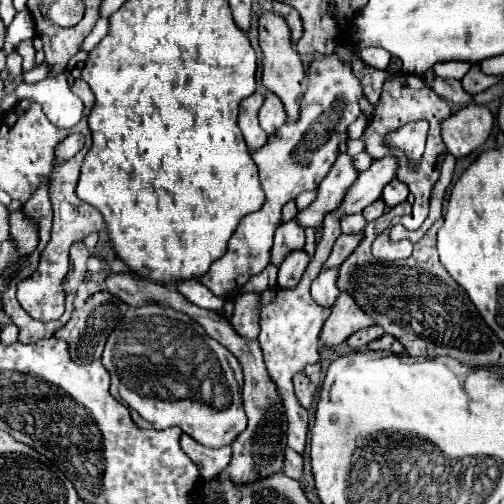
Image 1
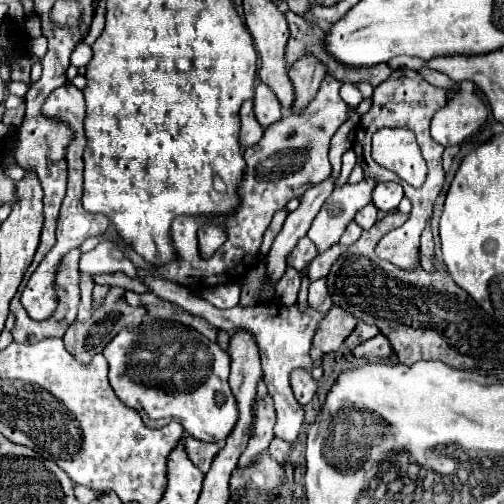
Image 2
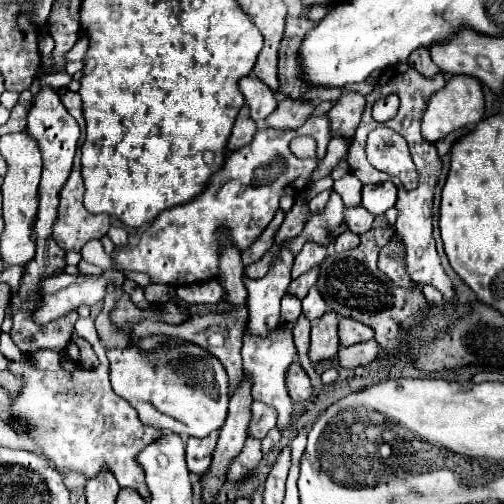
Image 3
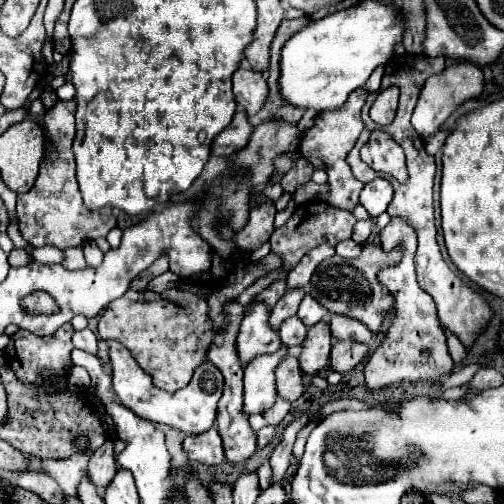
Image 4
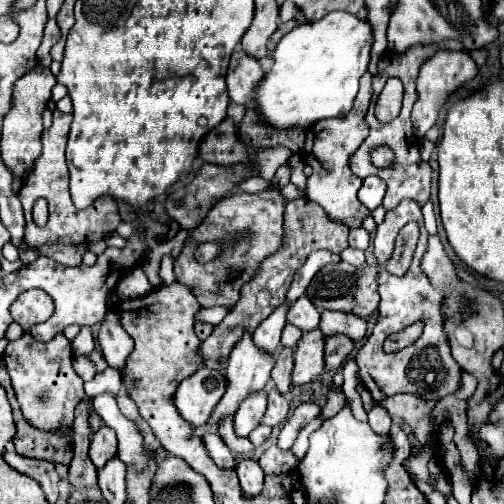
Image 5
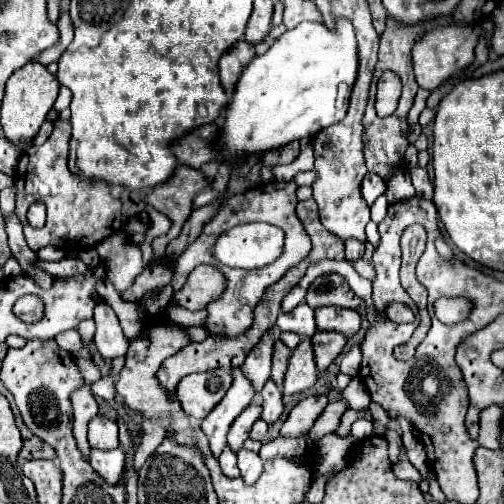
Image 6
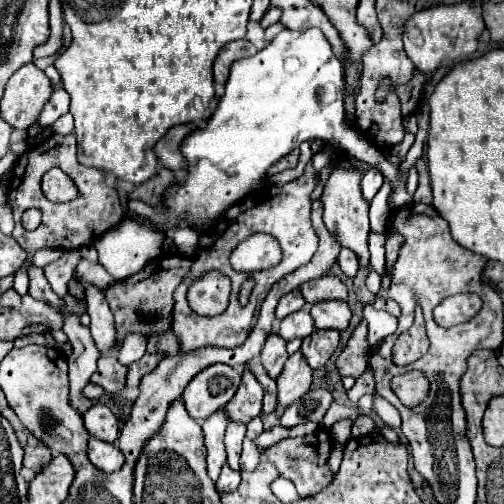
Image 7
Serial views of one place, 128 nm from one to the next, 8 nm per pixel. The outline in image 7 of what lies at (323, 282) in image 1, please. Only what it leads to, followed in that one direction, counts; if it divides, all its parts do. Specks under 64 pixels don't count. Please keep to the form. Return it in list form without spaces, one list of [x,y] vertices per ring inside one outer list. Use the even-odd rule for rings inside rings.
[[[304,306],[302,310],[286,316],[280,326],[278,326],[278,334],[284,340],[294,340],[294,338],[306,338],[310,336],[314,330],[314,322],[310,318],[310,308]]]

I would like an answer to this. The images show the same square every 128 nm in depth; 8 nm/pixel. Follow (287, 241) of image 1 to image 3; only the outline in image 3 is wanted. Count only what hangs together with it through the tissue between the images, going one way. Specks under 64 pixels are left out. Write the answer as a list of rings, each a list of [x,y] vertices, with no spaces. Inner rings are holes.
[[[306,242],[302,252],[296,256],[294,266],[292,266],[292,280],[296,280],[296,276],[302,276],[304,272],[308,272],[308,268],[314,268],[316,264],[320,264],[326,258],[326,248],[314,242]]]

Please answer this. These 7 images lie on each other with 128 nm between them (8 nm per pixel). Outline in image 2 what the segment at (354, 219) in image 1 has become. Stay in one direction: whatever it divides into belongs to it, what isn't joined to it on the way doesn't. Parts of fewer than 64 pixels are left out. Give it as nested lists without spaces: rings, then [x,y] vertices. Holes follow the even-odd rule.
[[[350,222],[338,244],[340,244],[342,248],[348,248],[348,246],[352,246],[352,244],[360,238],[360,234],[362,234],[362,228],[360,228],[356,222]]]

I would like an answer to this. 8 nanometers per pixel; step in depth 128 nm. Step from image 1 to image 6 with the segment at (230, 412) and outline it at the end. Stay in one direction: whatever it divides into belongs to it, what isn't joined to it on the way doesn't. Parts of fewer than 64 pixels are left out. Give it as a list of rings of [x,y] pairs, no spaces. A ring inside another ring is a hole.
[[[106,302],[96,304],[94,322],[96,322],[94,344],[96,344],[98,352],[102,354],[102,358],[112,360],[116,356],[124,356],[128,352],[128,342],[122,334],[122,328],[118,324],[114,310]],[[214,368],[182,378],[176,388],[176,396],[188,416],[192,416],[194,420],[202,420],[224,398],[230,386],[232,374],[224,368]]]

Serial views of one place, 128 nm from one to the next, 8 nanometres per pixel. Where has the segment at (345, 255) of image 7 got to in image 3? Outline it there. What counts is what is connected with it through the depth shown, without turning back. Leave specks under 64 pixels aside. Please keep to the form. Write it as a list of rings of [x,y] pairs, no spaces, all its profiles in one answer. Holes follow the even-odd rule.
[[[358,206],[358,208],[350,208],[344,212],[344,218],[348,222],[348,228],[352,232],[356,232],[358,236],[368,232],[372,228],[372,222],[374,222],[374,216],[364,208],[364,206]]]

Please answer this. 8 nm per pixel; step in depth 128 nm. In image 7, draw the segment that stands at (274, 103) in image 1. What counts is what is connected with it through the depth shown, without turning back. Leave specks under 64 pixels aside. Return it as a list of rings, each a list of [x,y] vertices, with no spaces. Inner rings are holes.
[[[234,40],[234,42],[228,42],[216,56],[214,60],[214,80],[218,84],[224,84],[228,80],[228,70],[230,70],[230,64],[240,60],[240,58],[248,58],[252,54],[256,54],[258,50],[248,42],[248,40]]]

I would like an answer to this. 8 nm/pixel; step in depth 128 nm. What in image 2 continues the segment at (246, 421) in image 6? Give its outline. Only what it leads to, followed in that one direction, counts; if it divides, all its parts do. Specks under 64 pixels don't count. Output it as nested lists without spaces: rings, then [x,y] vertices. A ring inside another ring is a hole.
[[[144,278],[144,282],[148,284],[148,288],[160,296],[162,300],[168,300],[180,308],[184,308],[186,312],[190,314],[196,314],[196,316],[202,316],[206,318],[212,326],[232,334],[236,332],[236,328],[244,328],[248,332],[252,332],[252,336],[256,336],[256,344],[258,344],[258,350],[260,350],[260,358],[262,358],[262,370],[264,370],[264,384],[268,388],[268,394],[272,396],[274,400],[274,406],[276,406],[276,414],[278,414],[278,422],[274,426],[274,434],[282,440],[296,440],[298,436],[298,430],[302,426],[302,420],[304,420],[304,410],[302,406],[296,402],[294,394],[292,394],[292,388],[290,388],[290,372],[294,368],[302,368],[302,366],[312,366],[312,360],[310,360],[310,346],[312,346],[312,336],[322,320],[324,314],[308,308],[306,312],[298,312],[298,306],[284,306],[280,304],[278,300],[270,300],[270,302],[264,302],[264,304],[258,304],[258,306],[250,306],[250,308],[242,308],[242,306],[234,306],[230,310],[220,310],[212,304],[208,304],[206,300],[194,296],[188,288],[184,286],[178,286],[178,284],[172,284],[172,282],[166,282],[166,280],[160,280],[160,278]]]

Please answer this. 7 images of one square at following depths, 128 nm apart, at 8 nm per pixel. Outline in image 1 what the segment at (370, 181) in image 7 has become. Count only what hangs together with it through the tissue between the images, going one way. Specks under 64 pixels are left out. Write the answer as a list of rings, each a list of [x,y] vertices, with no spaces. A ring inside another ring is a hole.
[[[400,180],[388,182],[388,184],[384,186],[384,190],[382,190],[382,200],[384,200],[384,204],[386,204],[388,208],[404,202],[406,198],[408,198],[408,186],[402,184]]]

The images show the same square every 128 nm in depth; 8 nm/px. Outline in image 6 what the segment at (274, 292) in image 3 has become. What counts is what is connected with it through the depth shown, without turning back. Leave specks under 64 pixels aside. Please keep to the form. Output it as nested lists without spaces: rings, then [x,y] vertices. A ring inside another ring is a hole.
[[[240,368],[232,370],[234,384],[226,392],[224,400],[202,420],[200,428],[208,436],[212,454],[218,458],[220,452],[226,448],[226,434],[230,424],[236,420],[236,416],[252,402],[254,398],[254,388],[252,384],[242,376]]]

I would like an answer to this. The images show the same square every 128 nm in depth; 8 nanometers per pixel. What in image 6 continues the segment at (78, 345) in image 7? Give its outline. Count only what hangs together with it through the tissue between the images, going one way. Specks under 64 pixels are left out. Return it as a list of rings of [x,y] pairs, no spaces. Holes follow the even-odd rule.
[[[84,382],[80,388],[76,388],[76,392],[72,392],[72,396],[70,396],[70,402],[74,408],[74,438],[84,454],[84,458],[88,458],[90,444],[86,440],[86,428],[88,428],[90,418],[98,414],[98,404],[94,400],[90,384]]]

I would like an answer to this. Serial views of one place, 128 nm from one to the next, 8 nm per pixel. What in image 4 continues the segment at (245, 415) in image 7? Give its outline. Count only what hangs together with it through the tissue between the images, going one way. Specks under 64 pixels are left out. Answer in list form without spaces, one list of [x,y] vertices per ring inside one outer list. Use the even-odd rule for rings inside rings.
[[[286,290],[286,294],[278,300],[278,304],[272,308],[272,320],[268,320],[268,324],[272,324],[272,330],[278,332],[280,324],[288,318],[294,316],[298,310],[300,300],[304,298],[304,290]]]

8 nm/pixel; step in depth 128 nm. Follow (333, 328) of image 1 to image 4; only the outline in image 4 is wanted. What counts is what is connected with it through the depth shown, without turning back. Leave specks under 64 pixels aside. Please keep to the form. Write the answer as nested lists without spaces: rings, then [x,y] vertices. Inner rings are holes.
[[[318,322],[308,330],[306,340],[302,342],[300,352],[300,370],[302,374],[318,374],[330,364],[330,344],[332,334],[326,322]]]

